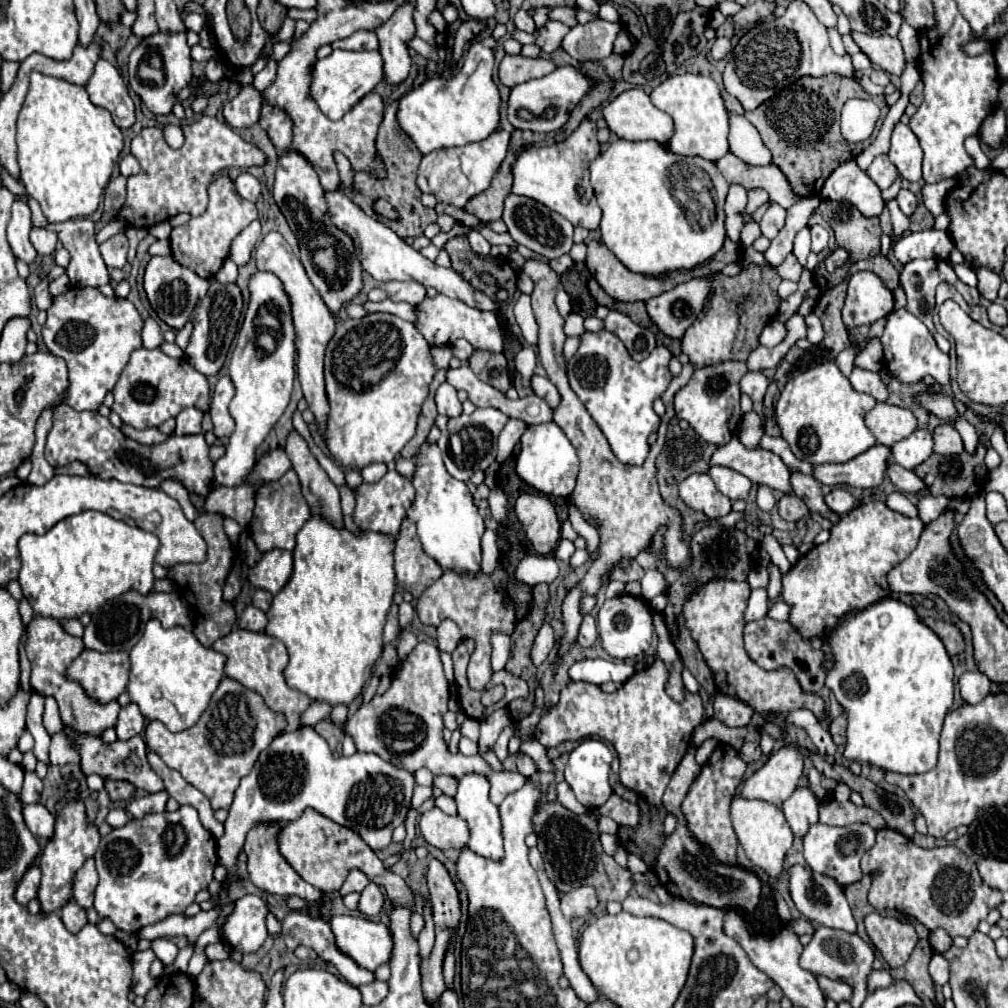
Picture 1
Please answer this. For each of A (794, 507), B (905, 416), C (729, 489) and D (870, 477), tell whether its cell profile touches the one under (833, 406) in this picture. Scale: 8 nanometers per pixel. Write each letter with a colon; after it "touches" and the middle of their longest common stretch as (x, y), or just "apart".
A: apart
B: touches (867, 426)
C: apart
D: touches (847, 460)

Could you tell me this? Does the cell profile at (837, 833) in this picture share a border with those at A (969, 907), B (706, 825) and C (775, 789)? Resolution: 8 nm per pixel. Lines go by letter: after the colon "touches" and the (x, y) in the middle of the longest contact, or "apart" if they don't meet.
A: touches (865, 852)
B: apart
C: apart

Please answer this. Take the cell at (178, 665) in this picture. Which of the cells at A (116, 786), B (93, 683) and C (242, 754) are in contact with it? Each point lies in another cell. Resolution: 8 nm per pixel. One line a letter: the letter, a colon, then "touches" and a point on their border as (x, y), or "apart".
A: apart
B: touches (129, 672)
C: touches (195, 722)

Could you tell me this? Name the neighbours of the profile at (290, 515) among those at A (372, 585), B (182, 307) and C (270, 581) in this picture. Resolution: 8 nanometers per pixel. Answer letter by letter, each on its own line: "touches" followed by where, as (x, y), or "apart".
A: touches (298, 531)
B: apart
C: touches (279, 549)

